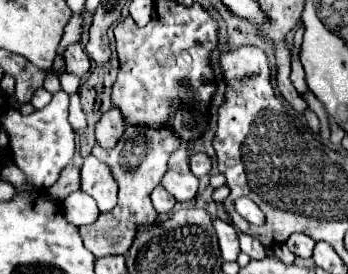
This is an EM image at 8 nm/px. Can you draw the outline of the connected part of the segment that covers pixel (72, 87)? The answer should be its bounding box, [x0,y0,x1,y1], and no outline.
[59,72,79,94]

